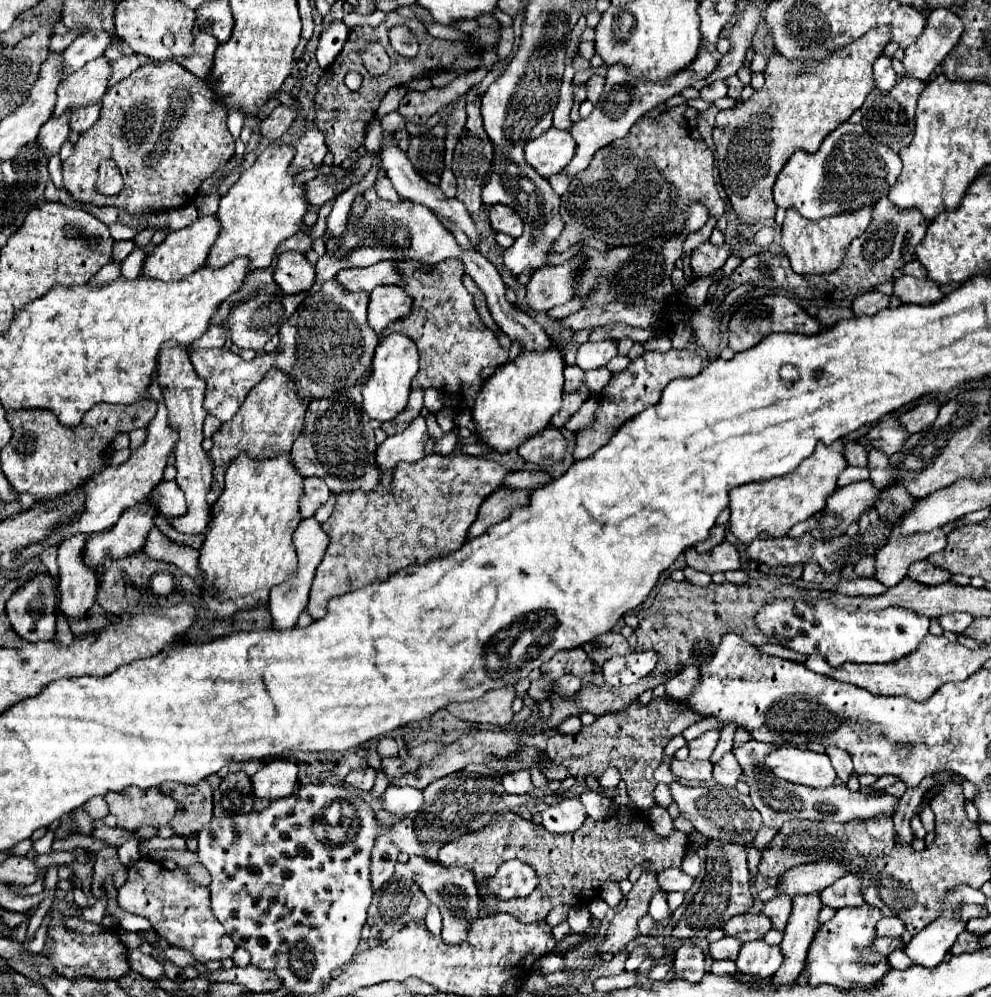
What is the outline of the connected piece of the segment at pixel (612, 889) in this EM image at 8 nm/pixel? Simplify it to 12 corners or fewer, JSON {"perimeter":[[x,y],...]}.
{"perimeter":[[619,884],[601,886],[601,898],[609,906],[617,906],[623,898]]}

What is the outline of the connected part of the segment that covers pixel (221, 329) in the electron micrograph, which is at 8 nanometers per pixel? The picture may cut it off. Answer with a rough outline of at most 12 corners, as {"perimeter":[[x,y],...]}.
{"perimeter":[[213,324],[191,348],[219,348],[225,326]]}

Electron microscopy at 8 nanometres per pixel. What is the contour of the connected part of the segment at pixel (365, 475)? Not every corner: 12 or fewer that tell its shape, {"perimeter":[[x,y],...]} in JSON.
{"perimeter":[[363,384],[313,400],[291,456],[331,492],[381,470]]}

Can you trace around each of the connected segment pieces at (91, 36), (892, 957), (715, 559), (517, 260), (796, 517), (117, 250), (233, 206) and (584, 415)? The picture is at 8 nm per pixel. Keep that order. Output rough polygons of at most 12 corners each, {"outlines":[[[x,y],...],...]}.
{"outlines":[[[105,30],[81,34],[63,56],[63,78],[113,42]],[[903,948],[889,954],[891,968],[907,968],[913,962]],[[721,542],[707,554],[685,552],[687,566],[715,574],[741,570],[739,552]],[[523,148],[493,158],[485,204],[525,216],[503,254],[513,274],[547,266],[561,198]],[[845,440],[817,444],[787,476],[729,492],[745,544],[787,536],[825,508],[847,468]],[[133,240],[115,242],[113,260],[123,262],[135,248]],[[267,146],[221,198],[207,266],[269,268],[311,204],[295,146]],[[591,398],[565,424],[571,432],[591,426],[597,398]]]}

